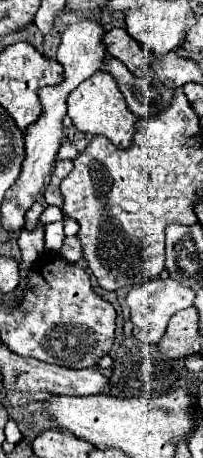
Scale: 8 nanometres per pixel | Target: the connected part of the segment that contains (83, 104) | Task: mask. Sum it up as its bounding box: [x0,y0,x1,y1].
[66,70,138,150]

